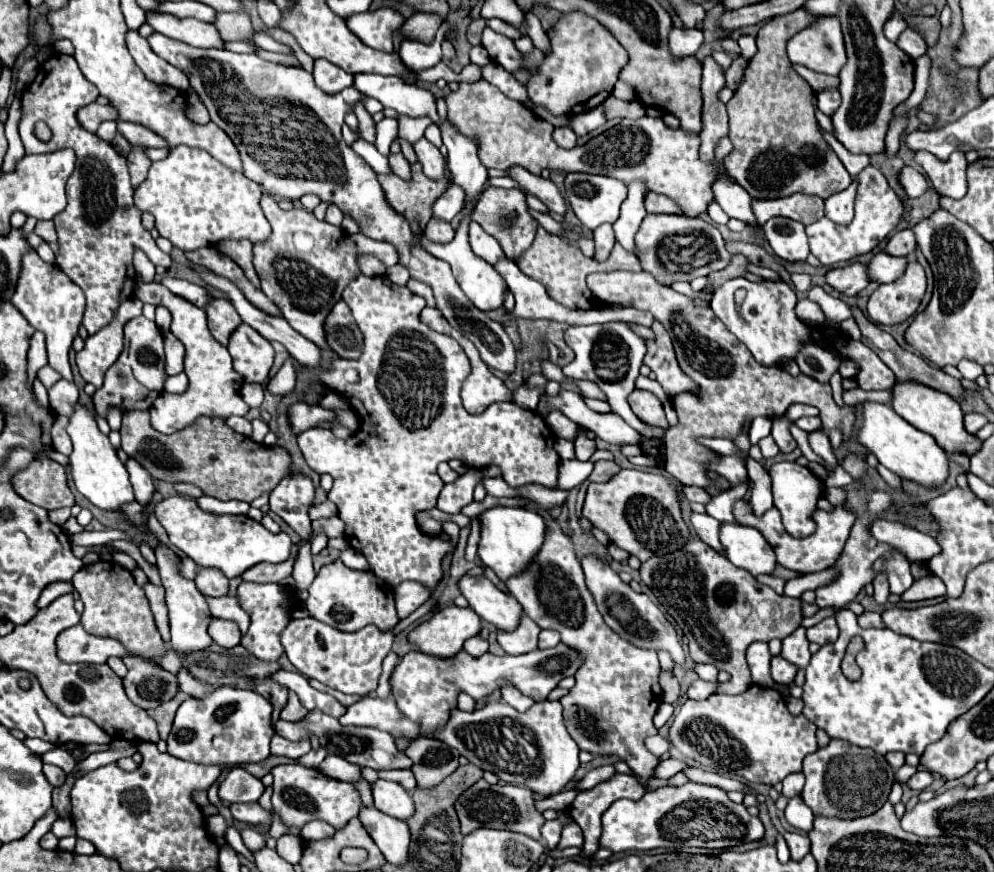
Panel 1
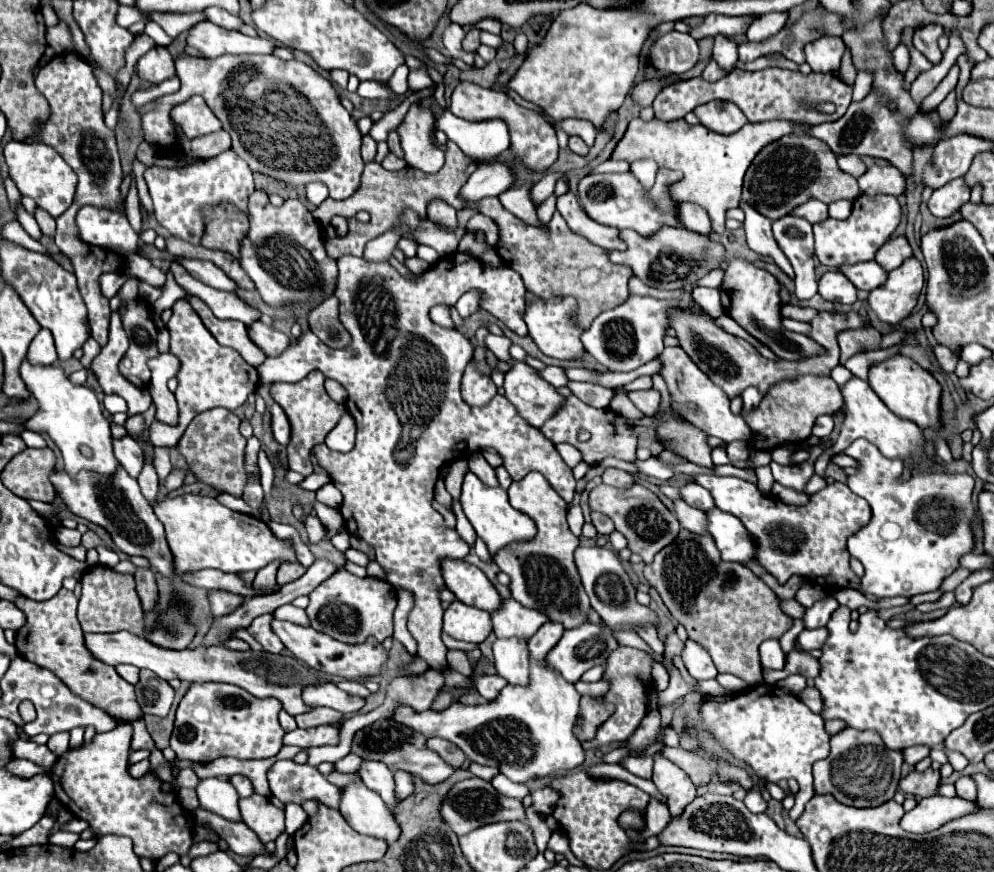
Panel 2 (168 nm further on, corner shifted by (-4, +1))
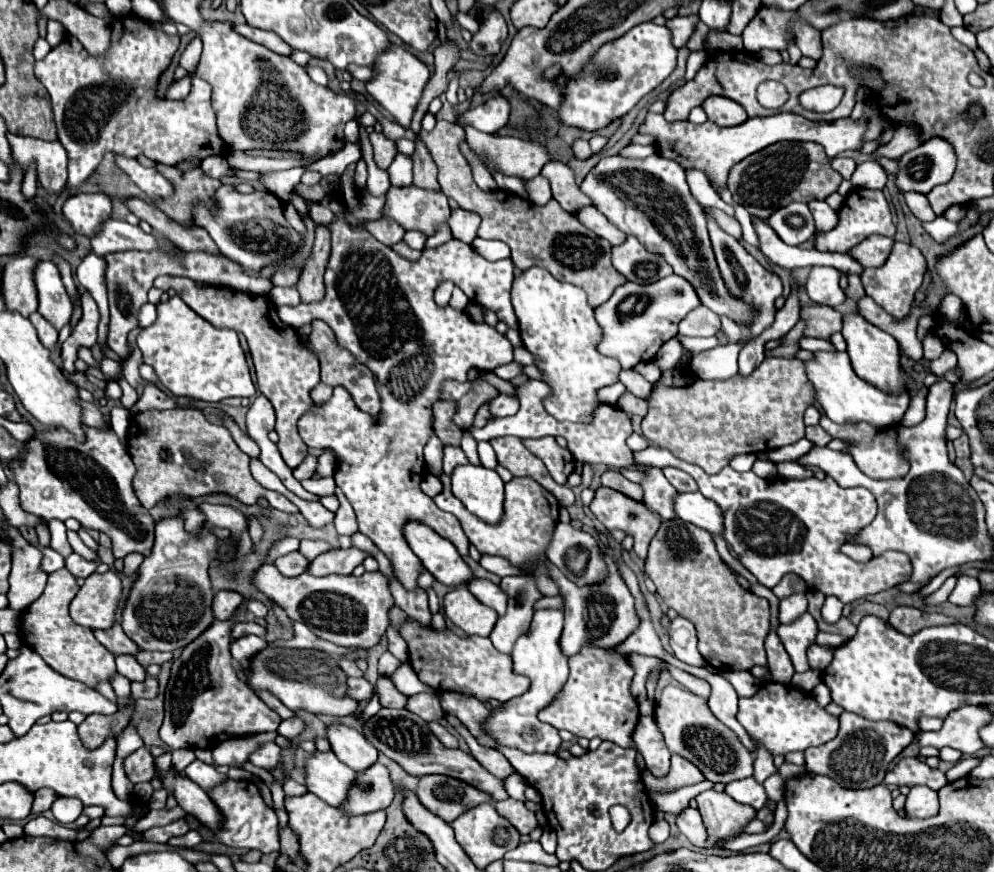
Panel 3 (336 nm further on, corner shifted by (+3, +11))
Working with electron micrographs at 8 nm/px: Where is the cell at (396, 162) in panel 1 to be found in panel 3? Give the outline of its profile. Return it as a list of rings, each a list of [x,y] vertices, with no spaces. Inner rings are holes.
[[[371,132],[369,138],[371,138],[373,150],[375,150],[375,162],[377,162],[377,166],[383,168],[383,170],[387,170],[389,164],[393,162],[393,158],[395,158],[395,154],[397,154],[395,142],[389,140],[389,138],[385,138],[379,132]]]

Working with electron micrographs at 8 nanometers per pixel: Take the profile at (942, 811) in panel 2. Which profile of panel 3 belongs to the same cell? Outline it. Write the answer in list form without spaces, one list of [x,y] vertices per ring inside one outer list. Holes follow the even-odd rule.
[[[913,786],[907,794],[905,816],[907,818],[931,818],[939,812],[937,792],[925,786]]]

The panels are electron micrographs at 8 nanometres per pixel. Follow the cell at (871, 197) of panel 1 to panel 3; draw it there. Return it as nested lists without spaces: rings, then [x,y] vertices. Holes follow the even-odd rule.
[[[853,188],[841,210],[839,210],[839,222],[829,232],[815,232],[815,248],[821,252],[849,252],[853,246],[857,246],[863,238],[871,234],[881,236],[895,236],[895,226],[891,222],[891,210],[887,204],[887,198],[881,190],[867,190],[867,188]]]

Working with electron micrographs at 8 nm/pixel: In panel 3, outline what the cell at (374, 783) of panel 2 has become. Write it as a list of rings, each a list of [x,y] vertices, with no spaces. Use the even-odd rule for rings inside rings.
[[[333,724],[329,726],[327,736],[335,756],[355,772],[365,772],[377,762],[379,752],[365,740],[365,736],[359,730]]]

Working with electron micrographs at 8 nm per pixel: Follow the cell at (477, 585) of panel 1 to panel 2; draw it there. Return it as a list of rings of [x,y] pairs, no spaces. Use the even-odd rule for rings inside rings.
[[[444,558],[440,568],[444,584],[456,596],[456,600],[486,612],[500,608],[502,598],[480,568],[454,558]]]

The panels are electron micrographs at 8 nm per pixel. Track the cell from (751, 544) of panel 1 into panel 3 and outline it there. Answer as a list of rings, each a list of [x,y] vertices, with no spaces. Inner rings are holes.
[[[687,492],[677,494],[675,498],[677,516],[685,522],[691,522],[713,536],[723,536],[723,514],[719,504],[705,498],[701,492]]]

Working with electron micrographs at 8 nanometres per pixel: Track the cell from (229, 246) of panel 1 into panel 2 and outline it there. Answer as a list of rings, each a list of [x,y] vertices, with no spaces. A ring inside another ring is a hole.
[[[212,208],[204,228],[202,246],[230,252],[236,258],[240,256],[240,240],[248,230],[248,218],[242,212],[236,212],[236,208]]]

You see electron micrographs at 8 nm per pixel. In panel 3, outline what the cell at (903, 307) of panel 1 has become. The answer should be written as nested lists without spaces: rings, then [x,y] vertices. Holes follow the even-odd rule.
[[[895,242],[887,262],[879,268],[865,268],[861,272],[861,282],[863,288],[867,292],[867,296],[871,296],[885,312],[889,312],[893,318],[901,320],[909,314],[915,292],[919,290],[923,276],[925,276],[925,258],[921,254],[919,248],[915,248],[913,244],[903,244],[903,242]]]

